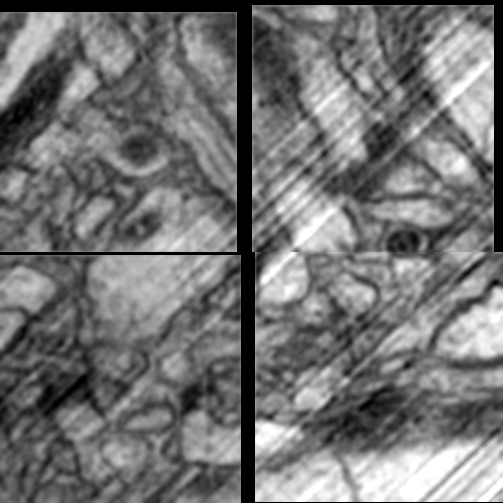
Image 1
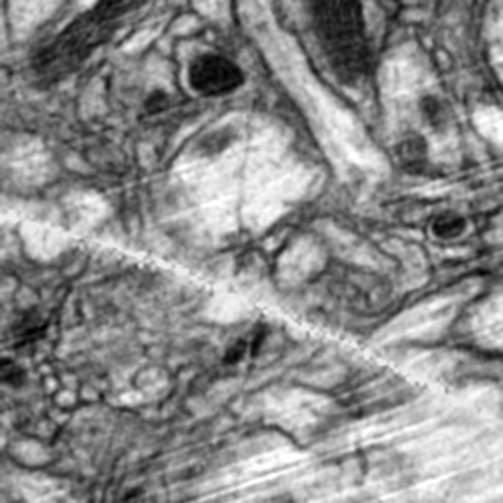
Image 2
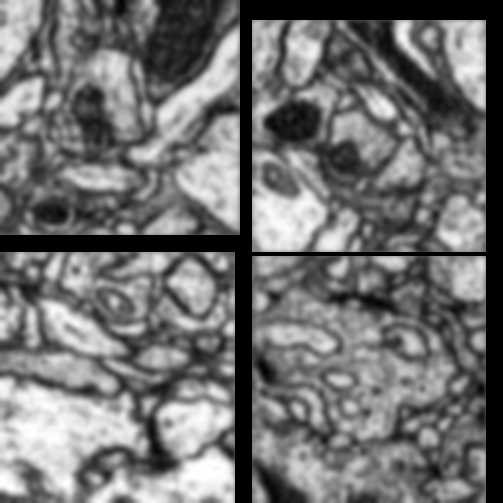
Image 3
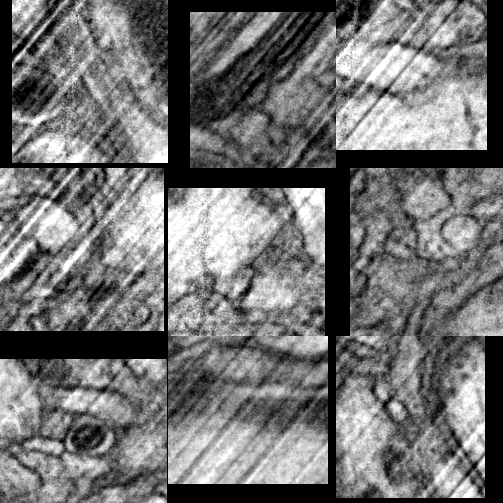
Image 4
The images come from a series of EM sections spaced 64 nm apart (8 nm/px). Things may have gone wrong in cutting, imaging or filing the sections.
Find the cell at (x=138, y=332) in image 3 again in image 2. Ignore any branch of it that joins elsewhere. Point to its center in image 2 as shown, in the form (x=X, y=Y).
(x=363, y=322)

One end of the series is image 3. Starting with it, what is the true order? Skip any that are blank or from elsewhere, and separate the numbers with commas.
3, 2, 4, 1

